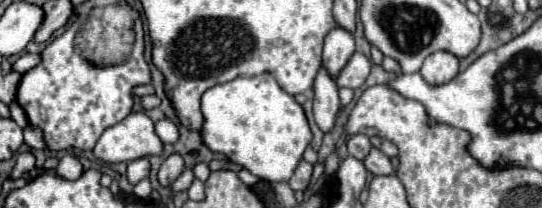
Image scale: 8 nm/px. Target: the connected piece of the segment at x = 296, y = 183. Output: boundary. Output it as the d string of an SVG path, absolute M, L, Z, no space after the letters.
M301 161L299 167L295 169L291 181L289 181L289 187L295 191L305 191L309 181L311 181L311 175L313 175L313 165L307 161Z

